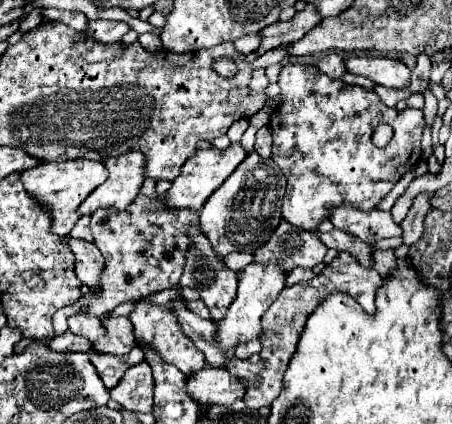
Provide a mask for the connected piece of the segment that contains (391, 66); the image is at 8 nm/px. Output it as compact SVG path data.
M345 54L343 62L345 62L347 72L357 74L357 76L365 76L379 86L387 86L387 88L409 86L411 70L399 60L391 60L385 56L351 56L351 54Z

